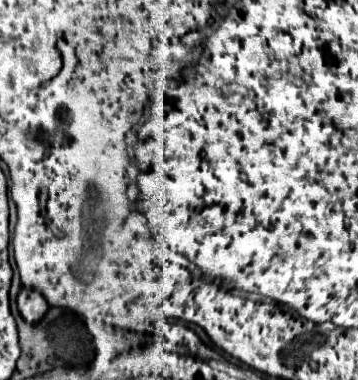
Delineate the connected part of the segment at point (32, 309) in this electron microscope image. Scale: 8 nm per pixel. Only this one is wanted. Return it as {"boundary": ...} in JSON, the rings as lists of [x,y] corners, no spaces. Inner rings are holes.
{"boundary":[[[21,288],[19,298],[17,298],[17,306],[19,306],[19,312],[27,324],[39,324],[49,308],[45,298],[39,296],[39,292],[35,294],[33,290],[27,290],[27,288]]]}

